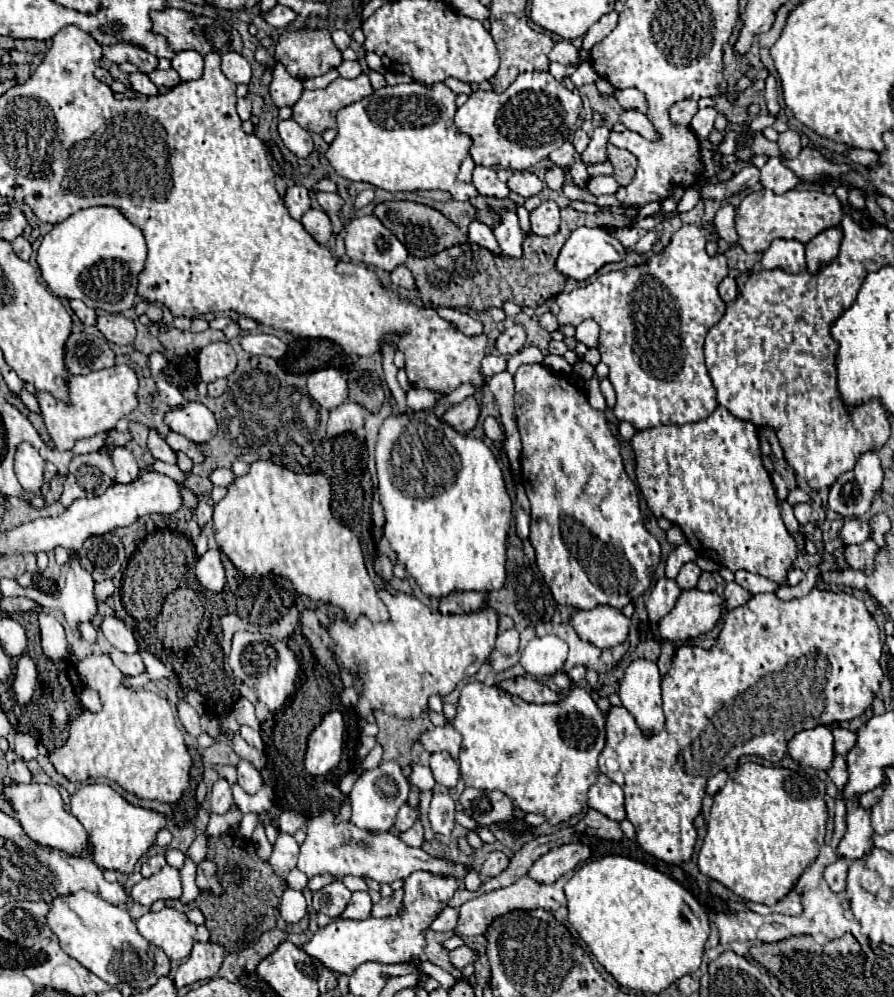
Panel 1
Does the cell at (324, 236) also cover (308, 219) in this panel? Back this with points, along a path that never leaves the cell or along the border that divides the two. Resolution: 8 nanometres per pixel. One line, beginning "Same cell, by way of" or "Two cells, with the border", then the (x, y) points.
Same cell, by way of (316, 229)

